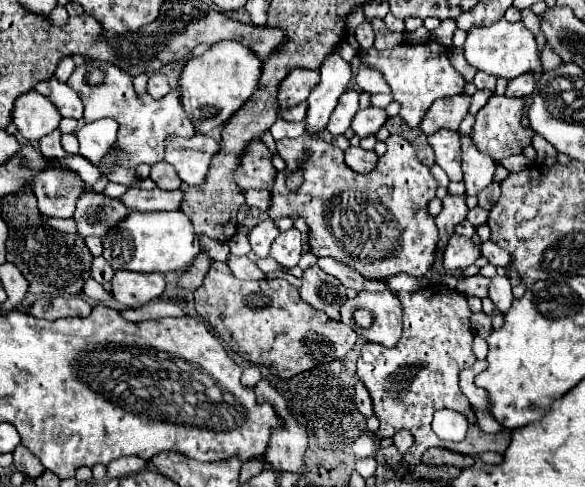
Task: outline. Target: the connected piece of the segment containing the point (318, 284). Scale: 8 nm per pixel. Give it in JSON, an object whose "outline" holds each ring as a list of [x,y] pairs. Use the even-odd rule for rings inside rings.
{"outline":[[[318,264],[306,268],[300,280],[302,280],[300,286],[302,300],[326,312],[330,318],[340,320],[340,306],[346,300],[346,288],[342,286],[342,282],[320,270]]]}

